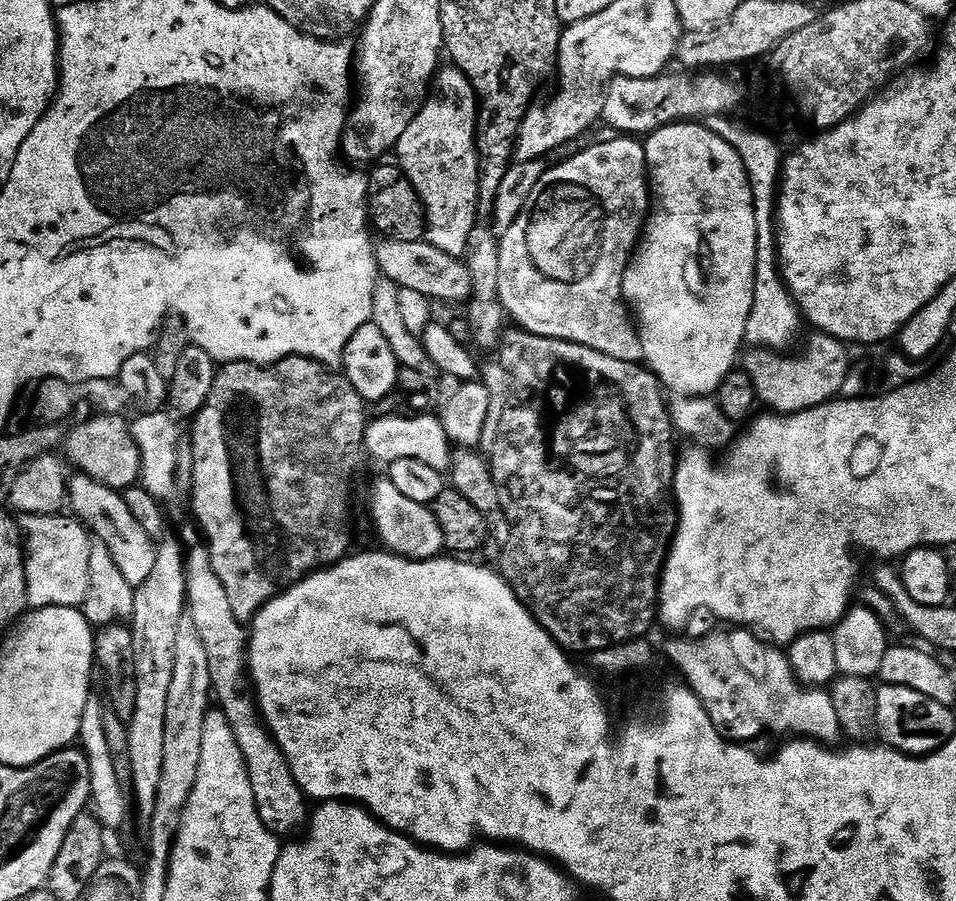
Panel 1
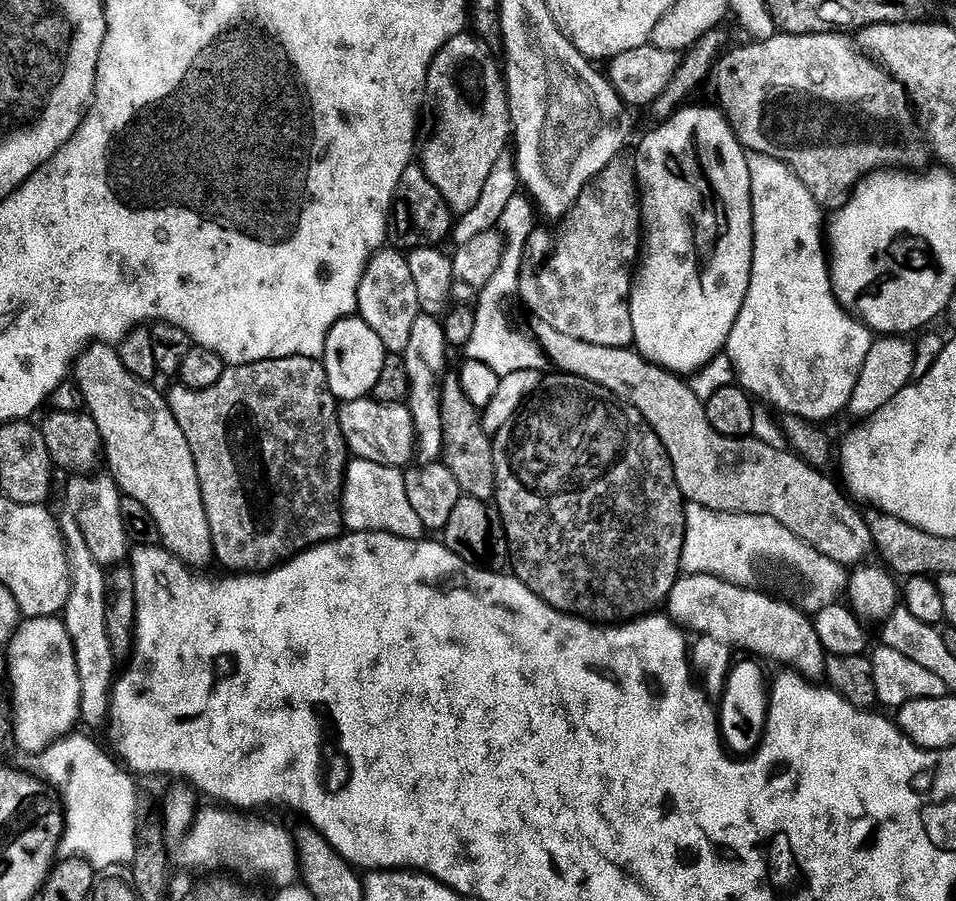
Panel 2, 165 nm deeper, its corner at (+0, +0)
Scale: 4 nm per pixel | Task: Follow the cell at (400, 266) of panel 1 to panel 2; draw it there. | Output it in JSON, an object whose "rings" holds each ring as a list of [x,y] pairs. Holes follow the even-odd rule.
{"rings":[[[536,318],[532,324],[531,335],[544,351],[547,359],[557,364],[561,373],[580,376],[584,381],[606,386],[618,399],[627,401],[636,407],[656,431],[670,462],[674,466],[674,478],[682,490],[688,504],[700,503],[710,510],[733,512],[734,514],[770,515],[778,518],[783,525],[792,530],[801,540],[809,543],[818,553],[832,558],[834,562],[845,566],[860,566],[865,563],[864,555],[873,551],[872,535],[868,529],[865,513],[855,508],[857,505],[825,474],[821,469],[812,467],[800,459],[795,452],[775,448],[764,440],[723,436],[712,428],[705,401],[700,398],[697,389],[687,384],[687,379],[677,373],[667,372],[664,368],[651,364],[647,358],[632,348],[611,348],[598,346],[594,342],[584,342],[574,338],[547,318]]]}

